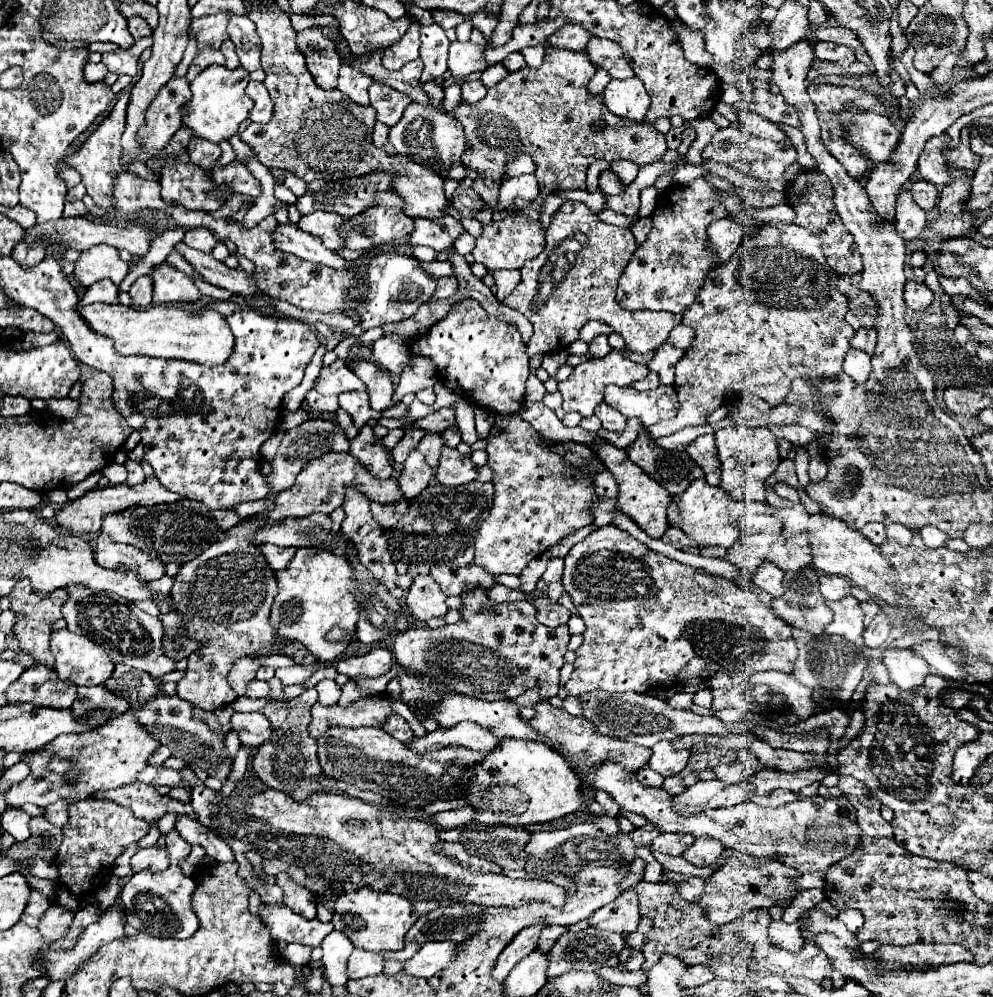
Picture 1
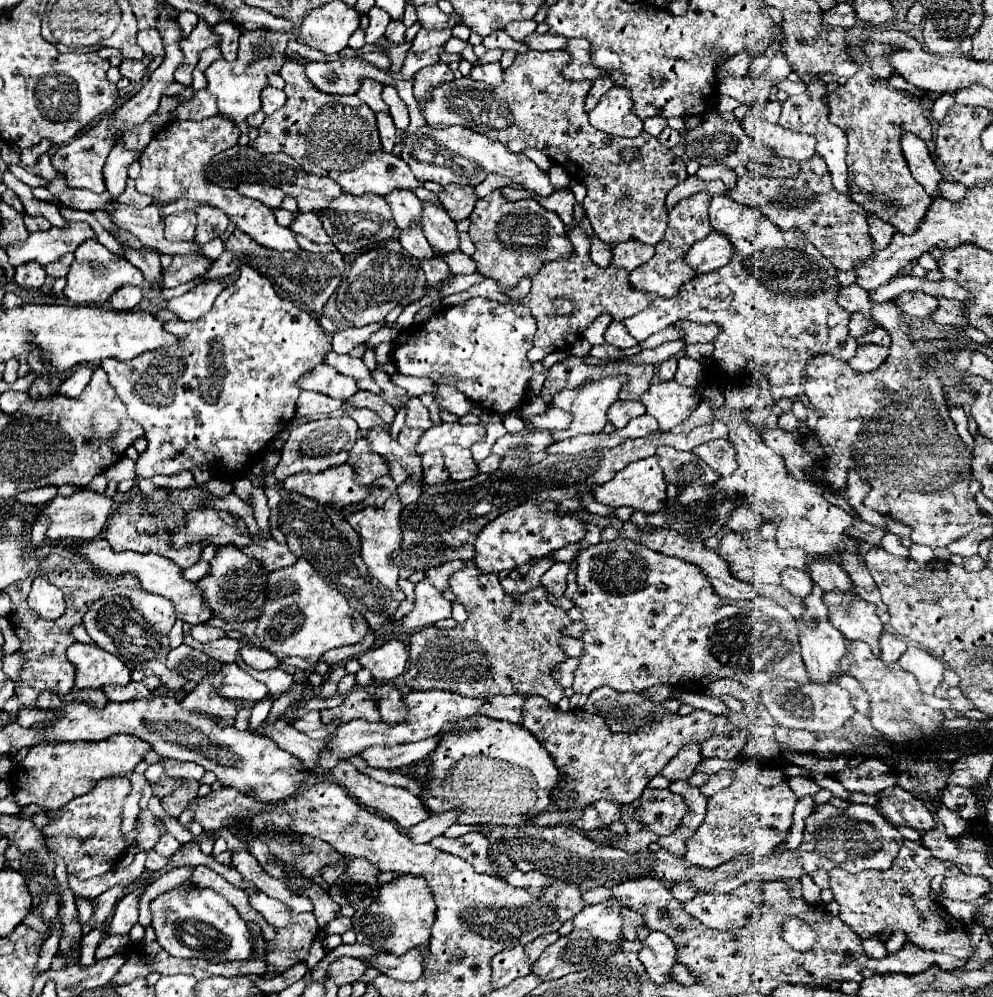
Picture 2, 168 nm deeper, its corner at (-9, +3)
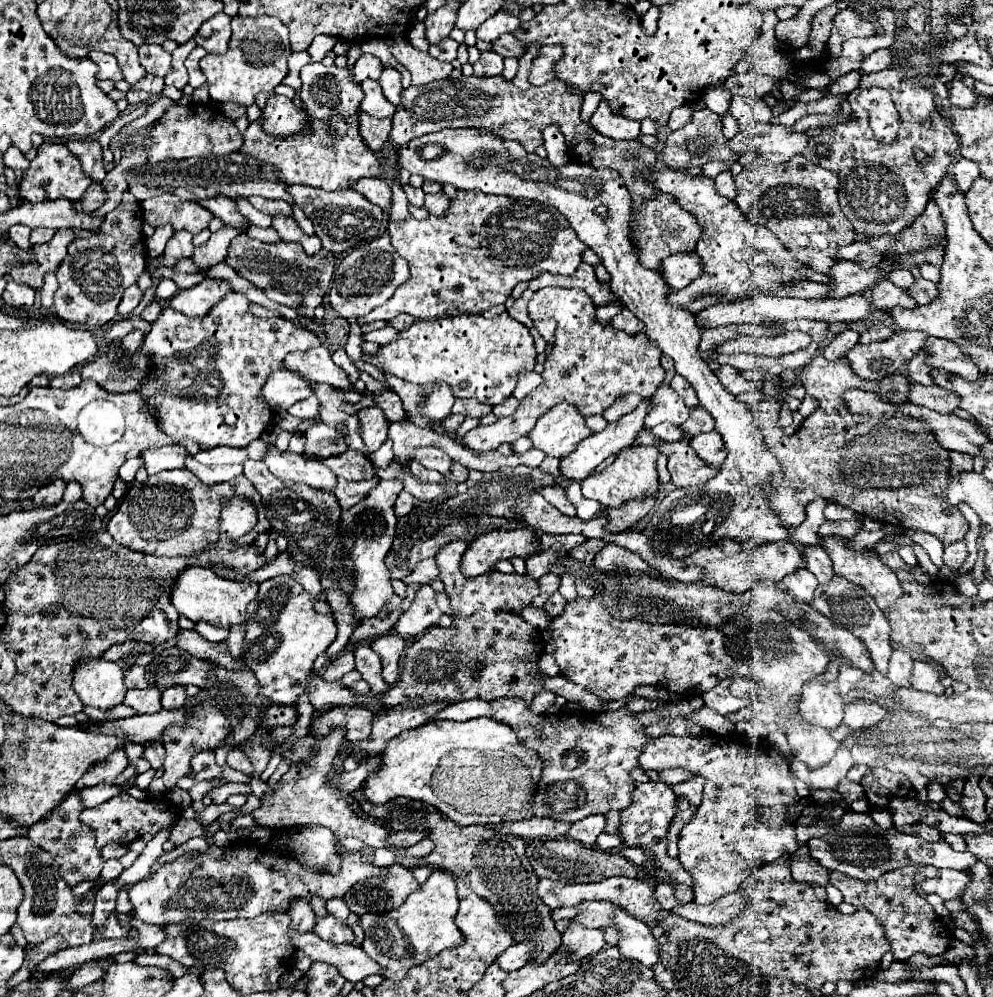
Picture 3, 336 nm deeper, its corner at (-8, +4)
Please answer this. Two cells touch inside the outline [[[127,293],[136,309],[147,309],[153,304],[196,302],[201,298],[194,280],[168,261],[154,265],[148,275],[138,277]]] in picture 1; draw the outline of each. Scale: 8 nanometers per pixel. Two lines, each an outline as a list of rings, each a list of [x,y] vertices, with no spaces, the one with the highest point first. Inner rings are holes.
[[[168,261],[154,265],[148,276],[153,288],[153,304],[174,305],[180,302],[196,302],[201,298],[194,280]]]
[[[150,276],[138,277],[127,292],[133,301],[133,308],[147,309],[153,305],[153,288],[151,287]]]

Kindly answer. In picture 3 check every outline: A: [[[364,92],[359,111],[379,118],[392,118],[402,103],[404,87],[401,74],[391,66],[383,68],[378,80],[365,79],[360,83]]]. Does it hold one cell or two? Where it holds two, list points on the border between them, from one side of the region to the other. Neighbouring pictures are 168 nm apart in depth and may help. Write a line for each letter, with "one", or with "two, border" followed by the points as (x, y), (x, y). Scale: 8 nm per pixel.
A: two, border (377, 80), (382, 94), (396, 107)

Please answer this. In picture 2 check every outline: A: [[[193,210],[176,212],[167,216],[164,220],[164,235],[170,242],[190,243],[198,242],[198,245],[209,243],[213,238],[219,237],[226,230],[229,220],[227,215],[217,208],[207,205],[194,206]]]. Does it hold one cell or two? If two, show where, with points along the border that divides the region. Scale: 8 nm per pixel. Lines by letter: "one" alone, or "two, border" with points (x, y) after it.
A: two, border (192, 210), (195, 217), (194, 240)

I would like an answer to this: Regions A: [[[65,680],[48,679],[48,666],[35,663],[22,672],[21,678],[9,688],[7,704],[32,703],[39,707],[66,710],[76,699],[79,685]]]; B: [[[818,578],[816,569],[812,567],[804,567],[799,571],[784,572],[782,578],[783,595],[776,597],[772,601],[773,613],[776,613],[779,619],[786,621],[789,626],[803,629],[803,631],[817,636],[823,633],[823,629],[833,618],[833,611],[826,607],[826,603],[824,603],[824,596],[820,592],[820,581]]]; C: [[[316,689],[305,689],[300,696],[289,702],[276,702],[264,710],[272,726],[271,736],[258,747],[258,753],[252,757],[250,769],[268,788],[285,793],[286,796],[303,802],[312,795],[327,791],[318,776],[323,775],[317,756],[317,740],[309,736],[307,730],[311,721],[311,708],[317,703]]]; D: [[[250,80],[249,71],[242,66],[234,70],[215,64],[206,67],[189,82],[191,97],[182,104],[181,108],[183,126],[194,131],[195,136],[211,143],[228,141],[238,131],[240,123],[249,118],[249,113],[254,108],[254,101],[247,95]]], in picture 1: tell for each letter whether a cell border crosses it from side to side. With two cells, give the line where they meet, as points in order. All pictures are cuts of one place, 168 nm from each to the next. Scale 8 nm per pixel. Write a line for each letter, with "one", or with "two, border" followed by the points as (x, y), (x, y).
A: one
B: one
C: one
D: one

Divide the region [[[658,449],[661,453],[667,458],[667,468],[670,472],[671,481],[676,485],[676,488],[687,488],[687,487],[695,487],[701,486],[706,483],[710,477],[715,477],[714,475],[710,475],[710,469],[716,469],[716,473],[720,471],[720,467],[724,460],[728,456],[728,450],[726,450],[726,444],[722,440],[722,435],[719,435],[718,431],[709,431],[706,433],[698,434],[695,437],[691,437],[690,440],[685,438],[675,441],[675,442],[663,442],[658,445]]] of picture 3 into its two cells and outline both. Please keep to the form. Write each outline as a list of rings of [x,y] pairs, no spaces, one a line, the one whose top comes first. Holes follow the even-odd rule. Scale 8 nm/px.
[[[709,431],[691,437],[689,445],[695,455],[701,457],[705,463],[713,467],[721,467],[728,456],[726,444],[722,440],[722,435],[718,431]]]
[[[685,438],[675,442],[660,443],[658,449],[668,457],[667,468],[676,488],[704,485],[710,477],[715,477],[710,475],[710,469],[716,469],[716,473],[720,471],[719,467],[713,467],[695,455],[689,440]]]

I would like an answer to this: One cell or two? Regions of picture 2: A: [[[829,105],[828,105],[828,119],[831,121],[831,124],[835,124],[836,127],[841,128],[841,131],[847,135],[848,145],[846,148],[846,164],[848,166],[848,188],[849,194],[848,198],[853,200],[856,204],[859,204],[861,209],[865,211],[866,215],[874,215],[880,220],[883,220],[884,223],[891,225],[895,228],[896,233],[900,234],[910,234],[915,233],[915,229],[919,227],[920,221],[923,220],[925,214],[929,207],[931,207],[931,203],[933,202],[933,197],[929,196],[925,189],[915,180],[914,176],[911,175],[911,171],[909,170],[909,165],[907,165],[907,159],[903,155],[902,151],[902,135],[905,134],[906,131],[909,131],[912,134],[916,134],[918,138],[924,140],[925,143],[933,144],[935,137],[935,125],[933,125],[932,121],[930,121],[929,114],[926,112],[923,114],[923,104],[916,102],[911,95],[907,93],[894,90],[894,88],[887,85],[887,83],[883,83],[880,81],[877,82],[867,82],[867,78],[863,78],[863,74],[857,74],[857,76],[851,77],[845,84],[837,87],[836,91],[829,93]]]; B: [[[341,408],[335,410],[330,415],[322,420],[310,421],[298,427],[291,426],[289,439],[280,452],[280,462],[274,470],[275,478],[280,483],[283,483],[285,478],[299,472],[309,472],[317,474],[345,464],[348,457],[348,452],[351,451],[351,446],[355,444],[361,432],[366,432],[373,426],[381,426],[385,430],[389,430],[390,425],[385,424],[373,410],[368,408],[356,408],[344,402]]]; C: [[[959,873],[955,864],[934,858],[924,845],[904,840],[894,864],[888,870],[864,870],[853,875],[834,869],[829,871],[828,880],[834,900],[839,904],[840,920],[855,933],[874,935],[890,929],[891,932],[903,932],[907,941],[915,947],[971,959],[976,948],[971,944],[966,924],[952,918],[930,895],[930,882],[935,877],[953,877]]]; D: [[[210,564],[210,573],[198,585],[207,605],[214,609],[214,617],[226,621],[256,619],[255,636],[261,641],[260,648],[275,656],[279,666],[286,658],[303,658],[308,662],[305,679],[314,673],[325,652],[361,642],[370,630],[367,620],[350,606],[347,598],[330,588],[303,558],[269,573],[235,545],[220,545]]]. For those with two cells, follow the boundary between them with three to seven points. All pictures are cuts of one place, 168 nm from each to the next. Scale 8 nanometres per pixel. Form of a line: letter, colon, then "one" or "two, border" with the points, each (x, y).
A: one
B: two, border (327, 417), (342, 417), (344, 415), (351, 417), (356, 422), (360, 432)
C: one
D: two, border (270, 573), (266, 578), (265, 595), (256, 618)

